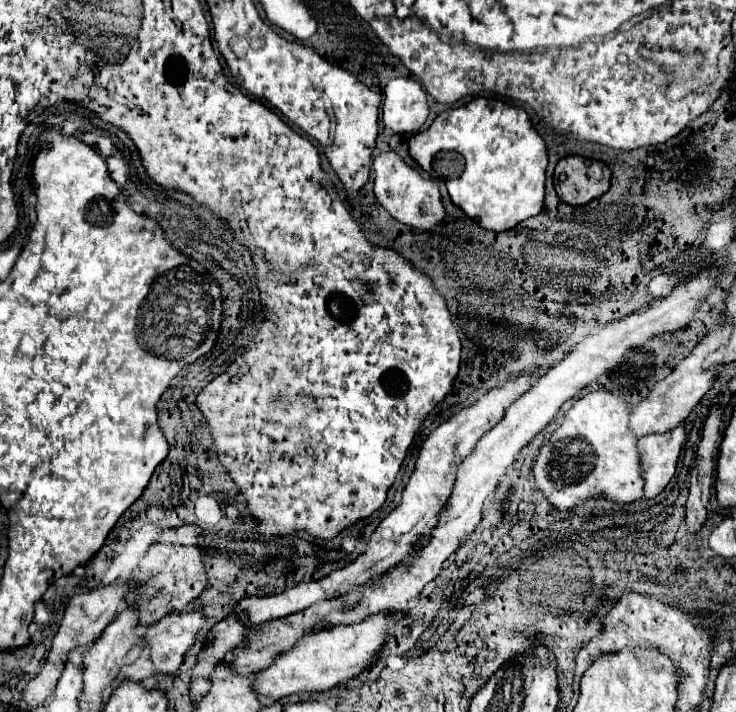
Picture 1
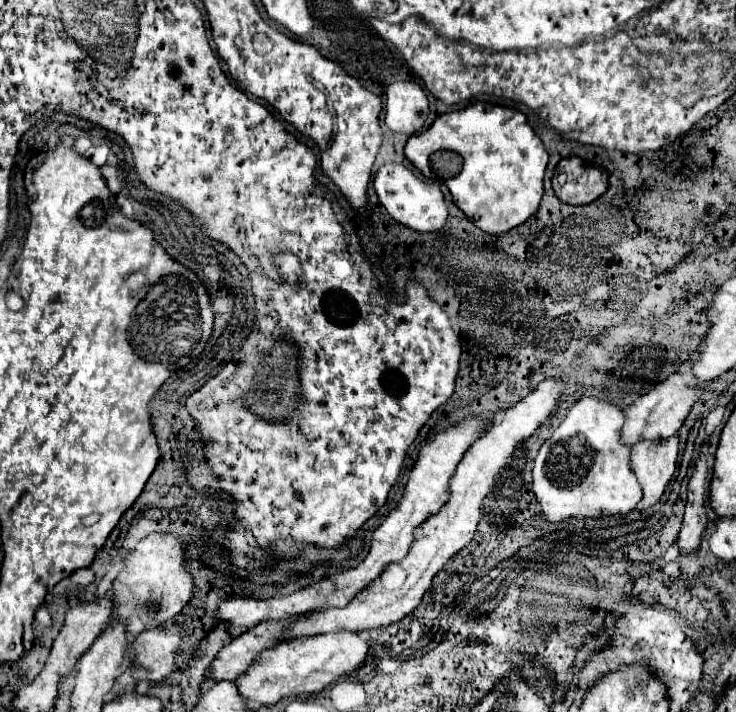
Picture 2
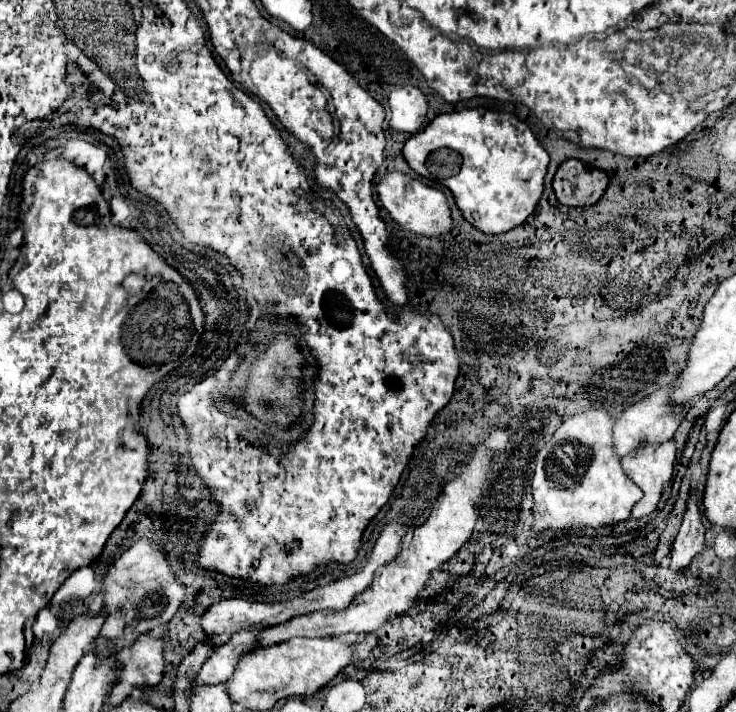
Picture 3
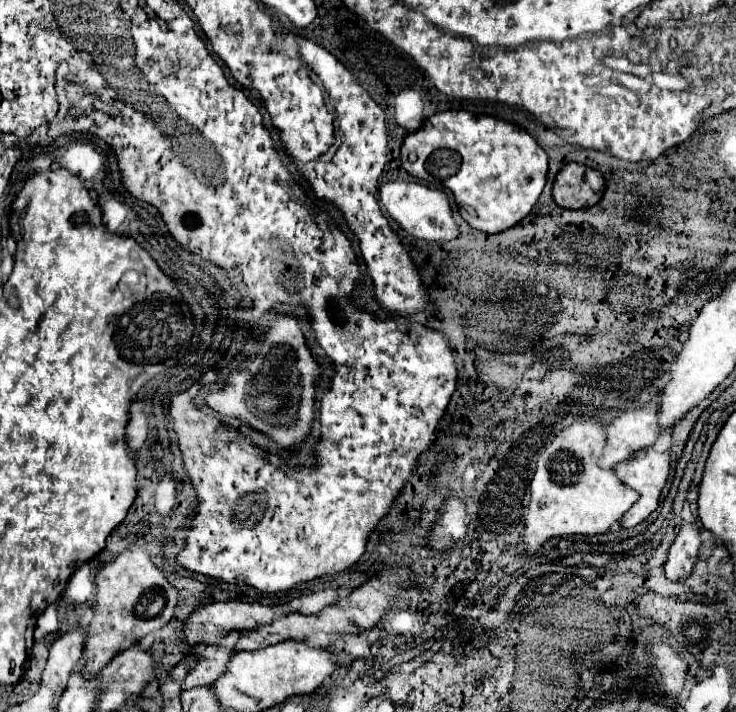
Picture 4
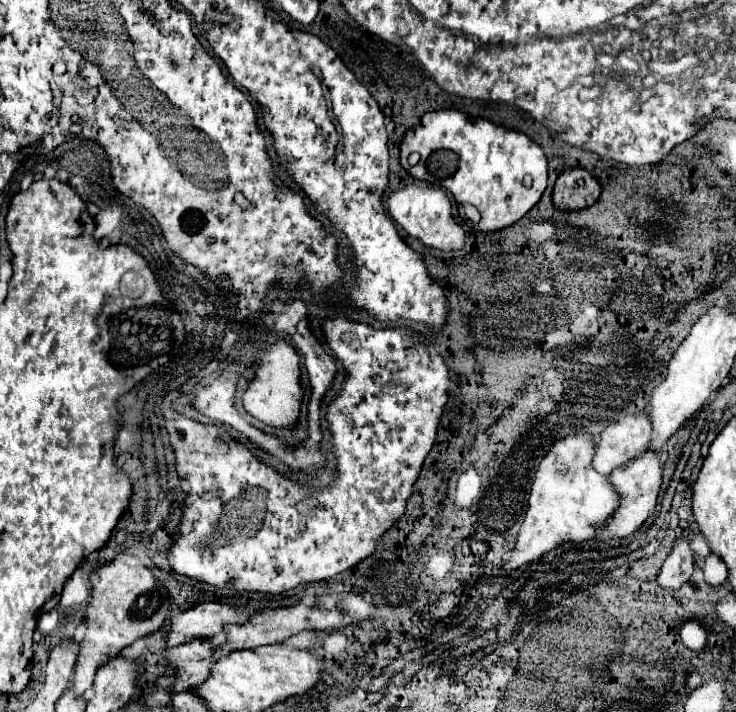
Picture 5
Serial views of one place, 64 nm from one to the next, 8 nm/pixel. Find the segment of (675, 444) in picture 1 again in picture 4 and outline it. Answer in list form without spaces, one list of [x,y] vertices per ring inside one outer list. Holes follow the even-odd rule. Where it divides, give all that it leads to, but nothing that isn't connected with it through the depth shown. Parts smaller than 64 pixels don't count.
[[[646,448],[632,458],[620,462],[614,470],[616,476],[620,476],[620,482],[624,482],[624,486],[640,494],[638,502],[624,514],[618,524],[622,528],[638,526],[642,520],[646,520],[648,514],[658,508],[658,498],[670,472],[670,454],[652,452],[652,448]]]

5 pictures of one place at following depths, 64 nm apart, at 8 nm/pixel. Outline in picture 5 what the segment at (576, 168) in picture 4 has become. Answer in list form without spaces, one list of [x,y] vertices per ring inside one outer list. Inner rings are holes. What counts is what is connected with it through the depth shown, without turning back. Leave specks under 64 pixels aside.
[[[582,168],[564,170],[554,186],[552,202],[558,210],[584,210],[600,196],[600,182]]]

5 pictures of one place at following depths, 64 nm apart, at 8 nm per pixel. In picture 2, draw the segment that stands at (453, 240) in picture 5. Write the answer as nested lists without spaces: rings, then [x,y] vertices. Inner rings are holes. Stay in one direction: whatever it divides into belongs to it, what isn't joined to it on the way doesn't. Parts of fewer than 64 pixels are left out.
[[[388,162],[378,170],[374,184],[376,184],[376,194],[380,204],[388,210],[388,214],[398,224],[416,232],[440,232],[446,226],[448,208],[438,184],[426,184],[418,180],[408,168],[394,162]]]

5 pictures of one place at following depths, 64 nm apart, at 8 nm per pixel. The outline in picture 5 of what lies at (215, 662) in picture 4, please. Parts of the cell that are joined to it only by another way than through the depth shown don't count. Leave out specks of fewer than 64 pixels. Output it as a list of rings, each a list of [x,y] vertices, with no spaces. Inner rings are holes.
[[[198,638],[196,642],[168,648],[164,652],[164,660],[176,670],[176,684],[172,686],[172,692],[186,692],[192,686],[202,684],[216,662],[214,654],[214,644],[202,644]]]

